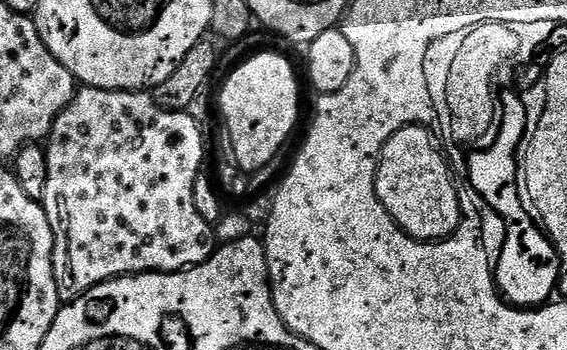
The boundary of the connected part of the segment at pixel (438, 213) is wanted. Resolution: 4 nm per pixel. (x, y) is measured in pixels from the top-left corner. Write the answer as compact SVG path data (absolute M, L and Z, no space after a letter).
M431 123L402 124L402 127L386 136L381 159L377 162L375 198L381 210L386 211L399 225L409 242L421 241L426 246L434 246L436 243L451 241L471 221L469 206L462 203L463 196L456 173L446 152L440 147L440 135L435 132Z

